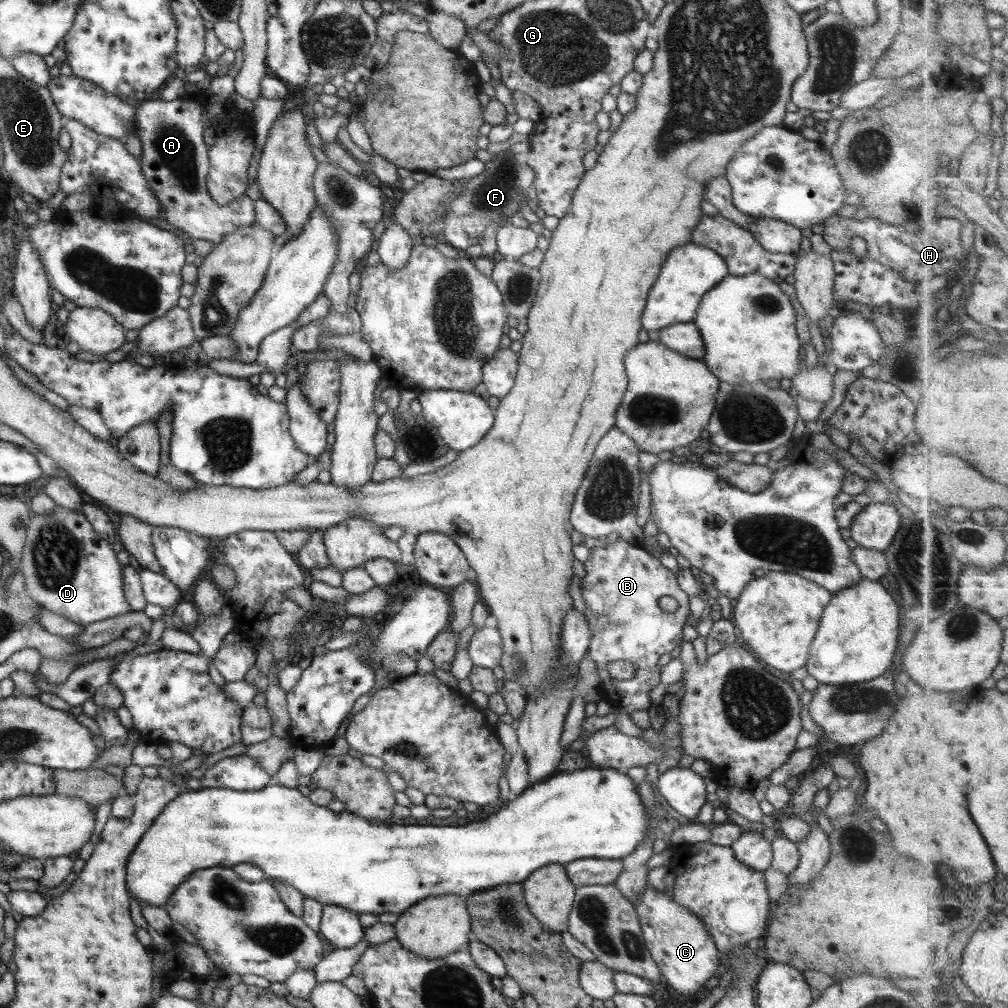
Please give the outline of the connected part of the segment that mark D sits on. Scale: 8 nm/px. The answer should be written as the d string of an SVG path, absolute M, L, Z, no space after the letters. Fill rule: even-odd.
M55 505L55 509L45 516L31 514L25 532L25 547L18 566L29 601L40 609L65 618L65 621L70 621L73 625L81 626L111 619L130 611L122 590L122 566L115 558L116 553L111 549L111 545L91 528L80 508L73 510Z

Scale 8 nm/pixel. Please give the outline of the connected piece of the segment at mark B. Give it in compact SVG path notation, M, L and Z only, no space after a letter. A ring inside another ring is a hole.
M618 538L611 544L594 547L583 566L585 576L579 580L585 601L582 616L591 634L587 658L597 666L601 699L627 715L647 710L651 705L649 691L659 683L657 660L682 642L683 624L690 614L688 597L679 589L674 574L659 559L625 539ZM661 596L675 599L677 609L662 612L658 606ZM618 660L629 662L635 668L631 679L619 681L609 675L605 663Z

